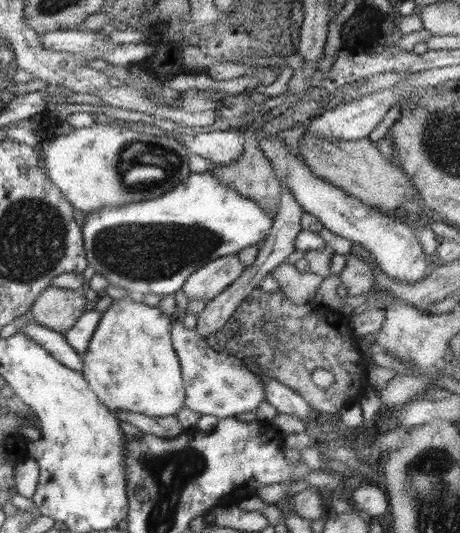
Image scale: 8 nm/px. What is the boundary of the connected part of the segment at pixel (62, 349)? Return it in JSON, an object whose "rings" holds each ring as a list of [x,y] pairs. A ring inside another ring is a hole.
{"rings":[[[37,321],[19,328],[19,332],[26,333],[35,341],[39,342],[59,363],[66,365],[69,369],[81,372],[84,368],[82,354],[73,349],[64,334],[58,331],[47,329],[44,325],[39,325]]]}

